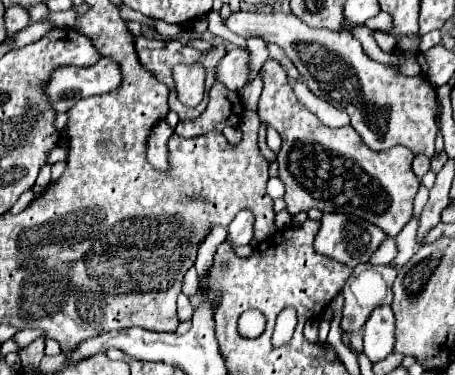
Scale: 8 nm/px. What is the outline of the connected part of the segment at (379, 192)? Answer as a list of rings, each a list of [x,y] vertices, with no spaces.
[[[268,58],[262,64],[264,90],[258,102],[258,116],[264,124],[278,130],[282,148],[278,152],[280,180],[286,186],[286,210],[290,214],[318,208],[322,212],[354,214],[376,224],[388,236],[396,236],[412,218],[418,178],[412,172],[412,150],[394,146],[390,150],[370,150],[352,126],[328,128],[308,108],[304,108],[284,68]]]

